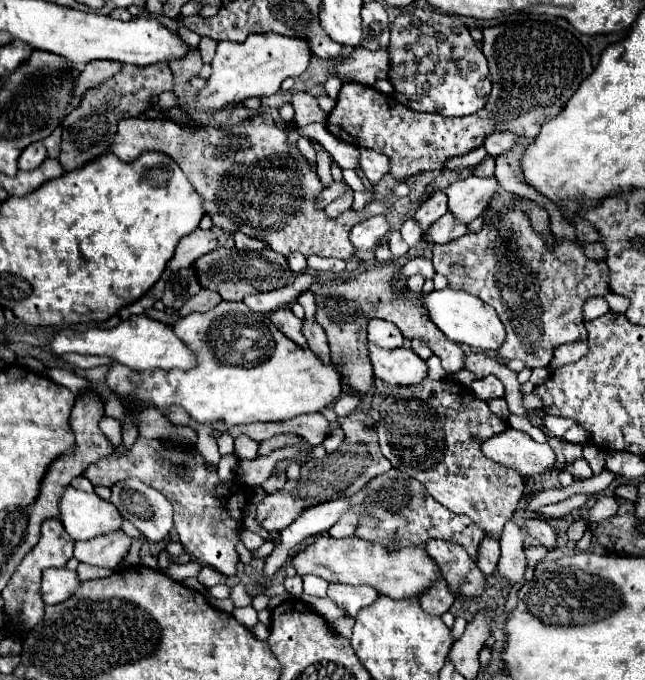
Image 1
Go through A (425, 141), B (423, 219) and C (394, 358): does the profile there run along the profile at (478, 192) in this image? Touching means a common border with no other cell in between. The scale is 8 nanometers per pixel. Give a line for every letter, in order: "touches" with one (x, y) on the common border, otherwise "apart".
A: apart
B: touches (447, 199)
C: apart

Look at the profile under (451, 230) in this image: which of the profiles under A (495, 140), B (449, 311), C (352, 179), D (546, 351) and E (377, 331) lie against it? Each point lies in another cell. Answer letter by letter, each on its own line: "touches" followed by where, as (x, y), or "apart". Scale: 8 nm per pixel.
A: apart
B: apart
C: apart
D: touches (452, 239)
E: apart

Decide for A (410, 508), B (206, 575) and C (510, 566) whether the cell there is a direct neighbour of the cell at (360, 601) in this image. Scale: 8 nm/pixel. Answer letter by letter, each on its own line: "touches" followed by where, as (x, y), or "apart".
A: apart
B: apart
C: apart

